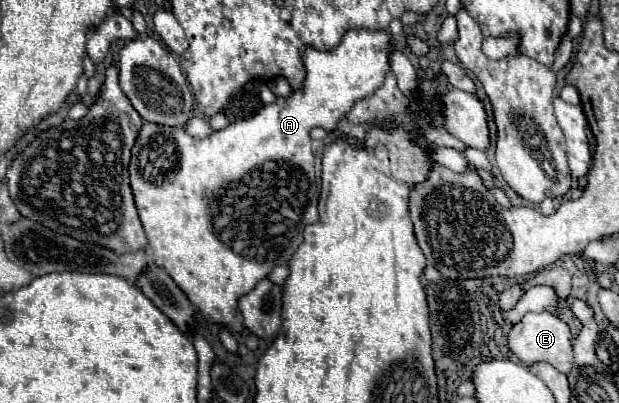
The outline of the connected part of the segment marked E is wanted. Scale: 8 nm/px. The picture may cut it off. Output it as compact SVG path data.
M548 311L526 313L522 317L522 321L510 329L508 347L524 365L546 361L546 363L554 365L560 373L568 373L572 369L572 333L560 317L556 317Z

